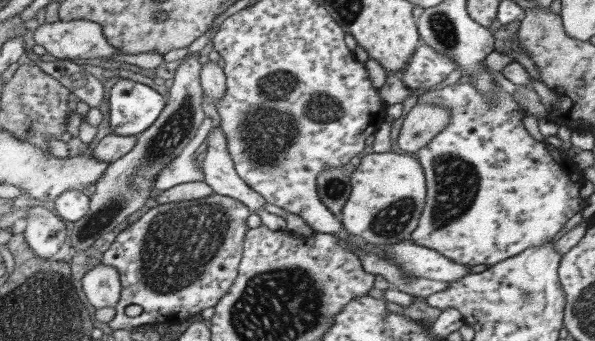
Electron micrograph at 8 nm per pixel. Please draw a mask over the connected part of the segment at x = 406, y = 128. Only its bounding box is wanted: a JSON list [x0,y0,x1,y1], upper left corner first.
[396,103,449,155]

